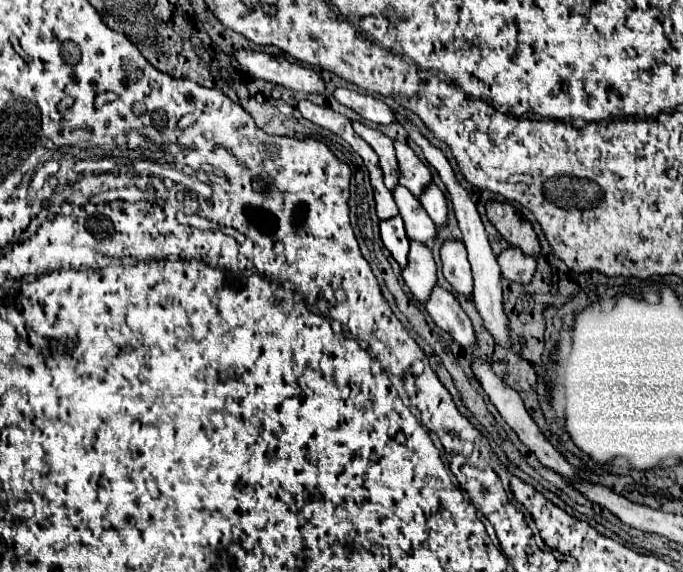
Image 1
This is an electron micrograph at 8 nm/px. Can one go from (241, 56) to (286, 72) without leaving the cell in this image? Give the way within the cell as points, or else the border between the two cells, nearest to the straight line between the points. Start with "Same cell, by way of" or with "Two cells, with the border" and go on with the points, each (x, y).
Same cell, by way of (263, 70)

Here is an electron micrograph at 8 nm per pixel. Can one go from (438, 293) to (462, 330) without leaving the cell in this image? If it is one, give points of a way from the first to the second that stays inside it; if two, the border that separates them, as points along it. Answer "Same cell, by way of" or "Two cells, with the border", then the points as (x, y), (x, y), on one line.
Same cell, by way of (446, 312)

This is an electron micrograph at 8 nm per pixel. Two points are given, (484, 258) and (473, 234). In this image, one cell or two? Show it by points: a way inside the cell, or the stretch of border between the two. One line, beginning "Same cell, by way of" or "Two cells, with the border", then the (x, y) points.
Same cell, by way of (477, 246)

